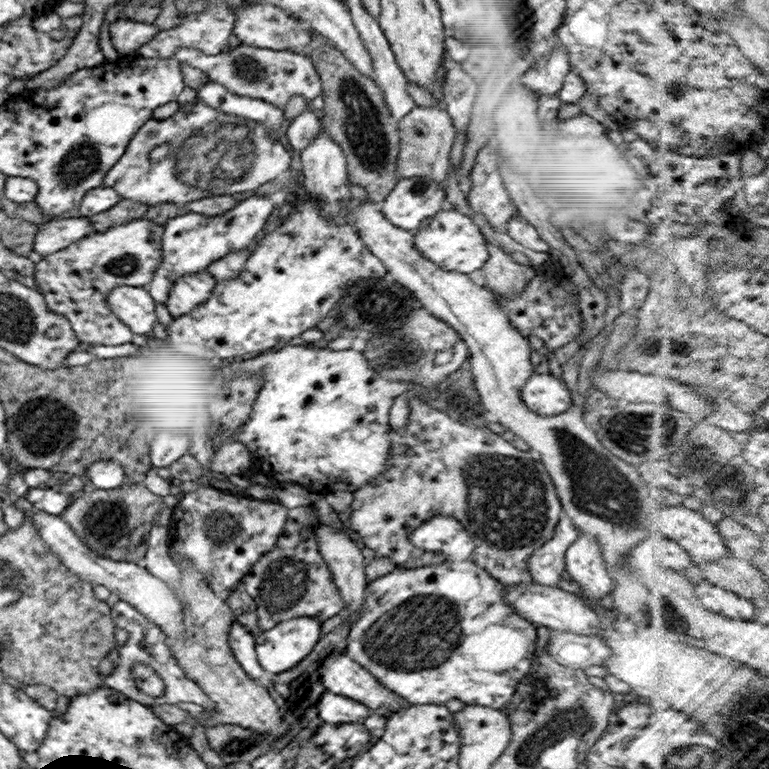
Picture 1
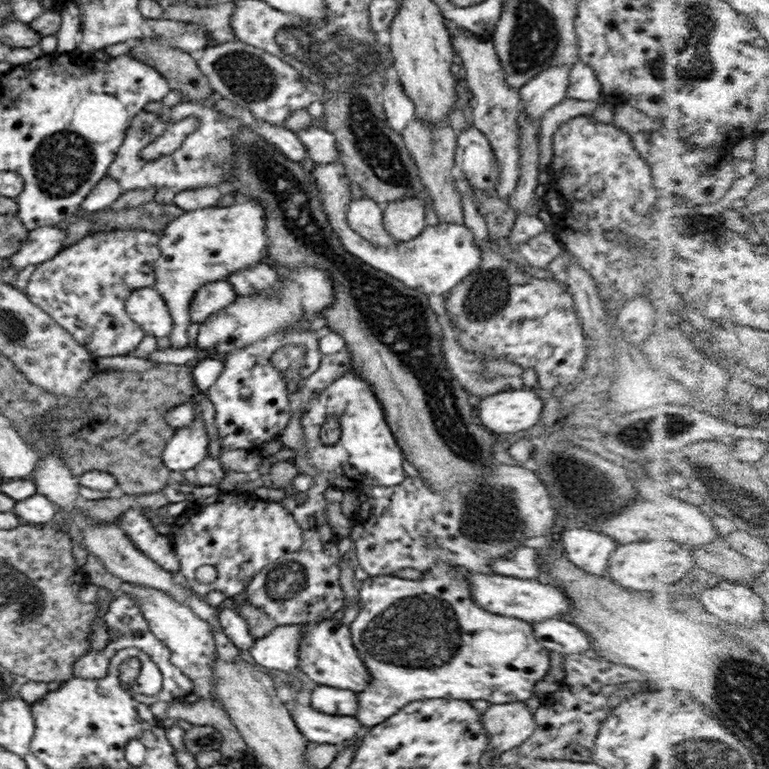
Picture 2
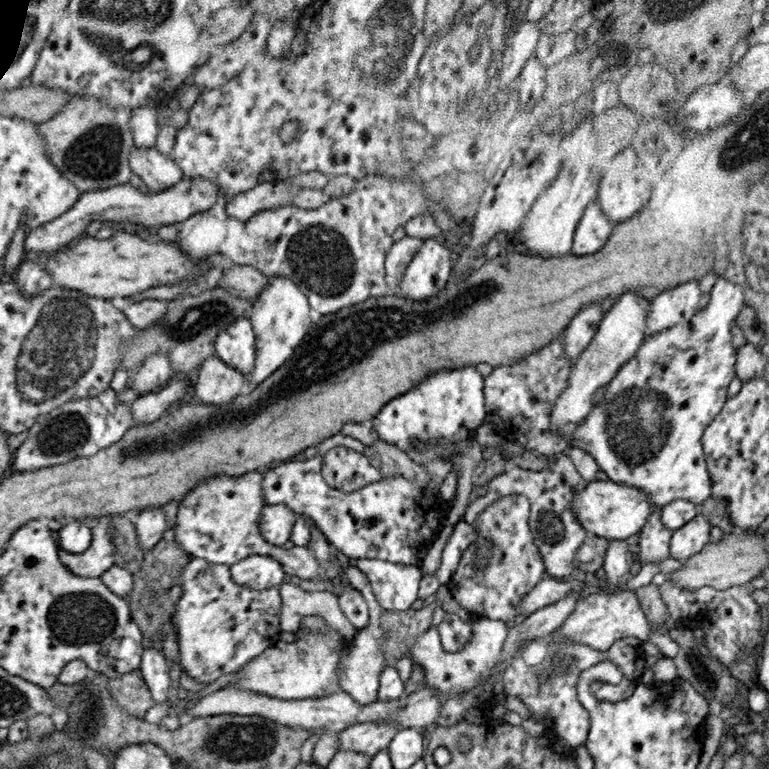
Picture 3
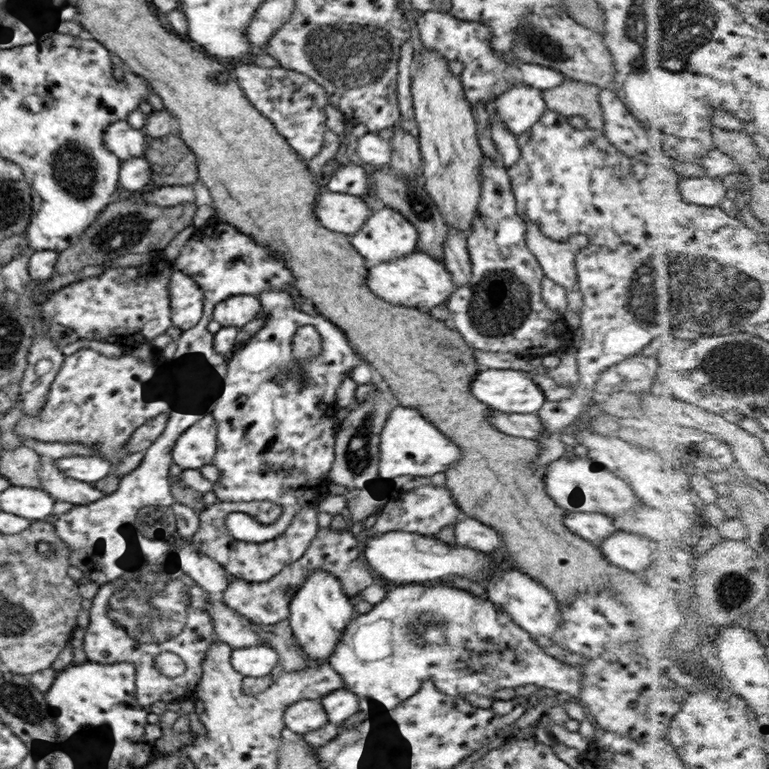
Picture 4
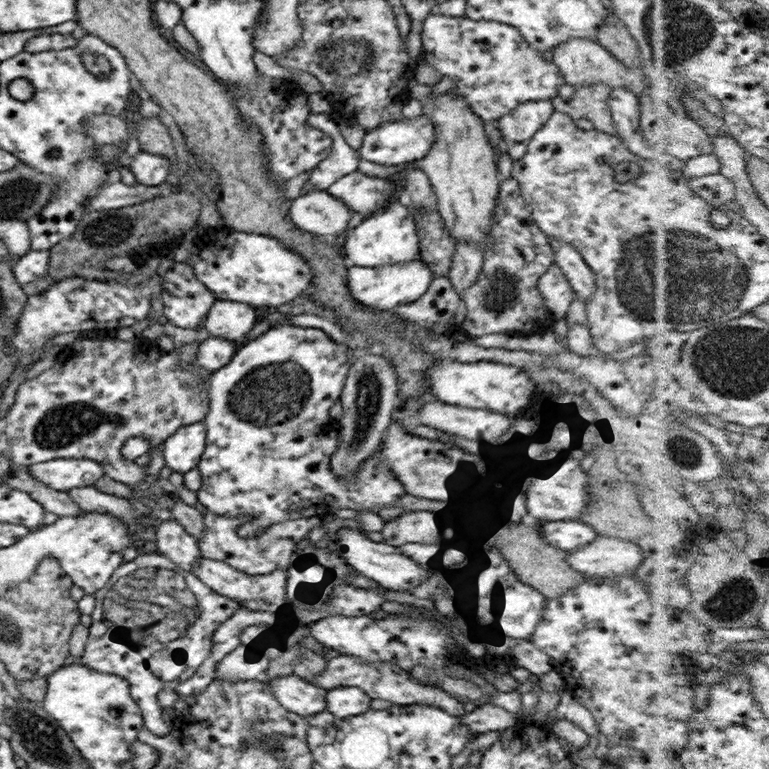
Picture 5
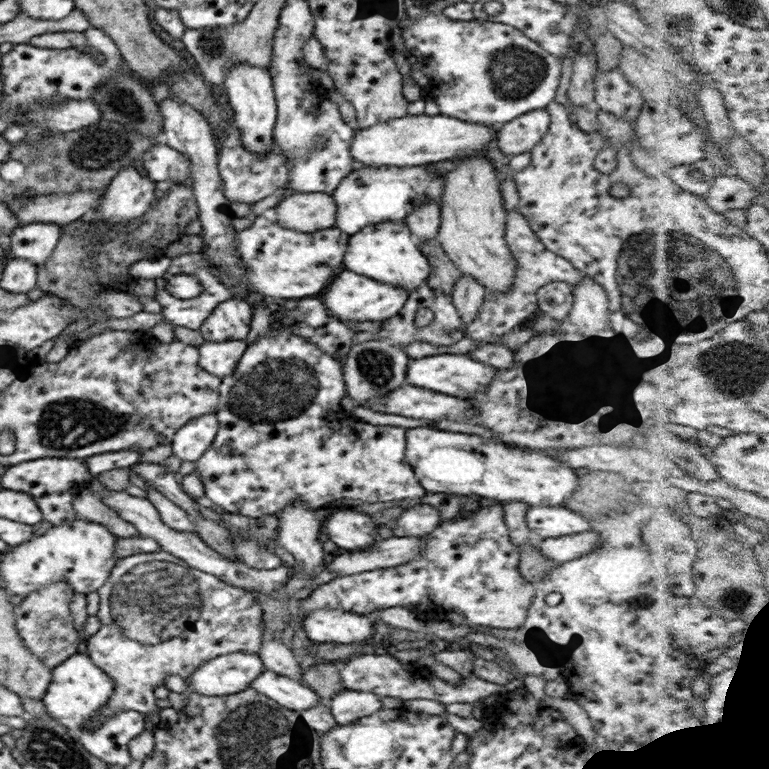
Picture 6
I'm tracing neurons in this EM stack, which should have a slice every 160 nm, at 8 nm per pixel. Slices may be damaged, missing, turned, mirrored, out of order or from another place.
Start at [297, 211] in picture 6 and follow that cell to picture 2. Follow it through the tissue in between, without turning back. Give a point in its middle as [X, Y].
[366, 217]

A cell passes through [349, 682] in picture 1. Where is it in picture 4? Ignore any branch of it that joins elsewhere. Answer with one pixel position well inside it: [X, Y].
[318, 613]

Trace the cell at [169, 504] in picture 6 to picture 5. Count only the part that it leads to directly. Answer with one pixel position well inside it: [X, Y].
[174, 543]

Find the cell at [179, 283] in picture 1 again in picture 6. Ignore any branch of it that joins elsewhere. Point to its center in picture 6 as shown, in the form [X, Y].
[231, 321]

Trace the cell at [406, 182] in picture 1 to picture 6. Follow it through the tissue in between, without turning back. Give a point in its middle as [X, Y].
[387, 252]

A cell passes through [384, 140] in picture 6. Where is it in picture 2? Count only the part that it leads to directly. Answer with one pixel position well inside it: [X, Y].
[323, 149]

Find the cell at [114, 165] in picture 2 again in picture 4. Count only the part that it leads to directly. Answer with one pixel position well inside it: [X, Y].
[123, 140]

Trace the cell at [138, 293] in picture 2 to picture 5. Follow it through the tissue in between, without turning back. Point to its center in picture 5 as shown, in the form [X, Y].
[186, 302]

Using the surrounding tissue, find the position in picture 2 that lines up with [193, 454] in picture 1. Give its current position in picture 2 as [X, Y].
[205, 457]

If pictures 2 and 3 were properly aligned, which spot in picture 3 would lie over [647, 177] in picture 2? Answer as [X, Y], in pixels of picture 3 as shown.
[252, 79]

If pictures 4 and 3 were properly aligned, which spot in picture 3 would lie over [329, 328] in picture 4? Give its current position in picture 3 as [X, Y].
[325, 438]

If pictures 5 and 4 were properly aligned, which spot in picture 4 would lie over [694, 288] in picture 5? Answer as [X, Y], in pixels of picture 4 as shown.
[696, 300]

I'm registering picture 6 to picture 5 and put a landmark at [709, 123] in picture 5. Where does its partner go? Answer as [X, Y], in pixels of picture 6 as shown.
[711, 124]

